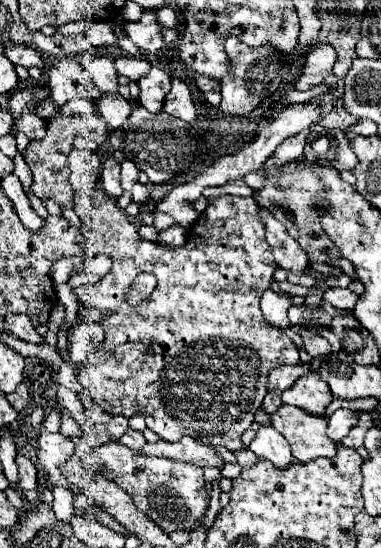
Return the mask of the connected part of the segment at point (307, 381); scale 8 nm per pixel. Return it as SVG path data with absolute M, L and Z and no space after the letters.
M308 371L298 377L290 389L282 393L282 403L296 405L314 415L324 415L326 405L332 401L332 391L318 371Z

